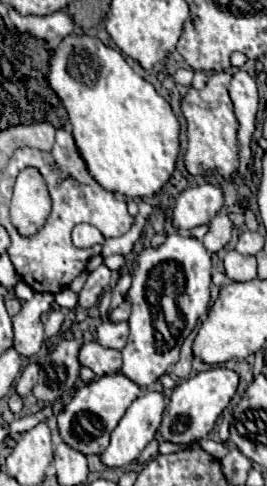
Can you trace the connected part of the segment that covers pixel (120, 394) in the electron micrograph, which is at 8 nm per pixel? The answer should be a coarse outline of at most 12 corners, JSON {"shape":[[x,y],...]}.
{"shape":[[119,372],[75,392],[61,438],[101,454],[141,388]]}

